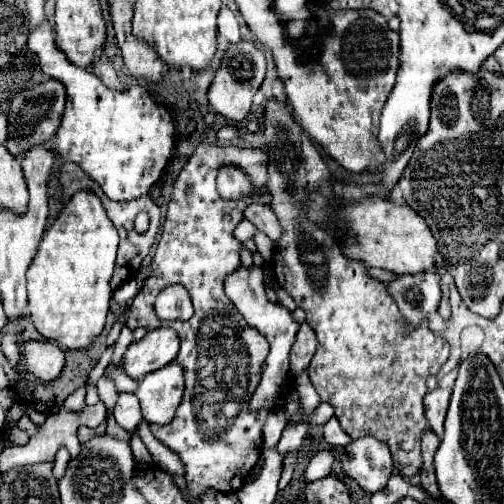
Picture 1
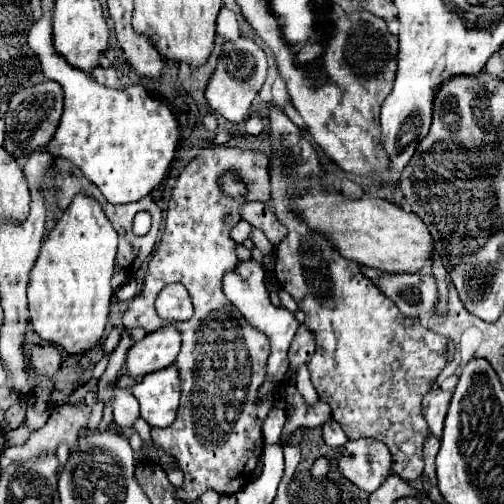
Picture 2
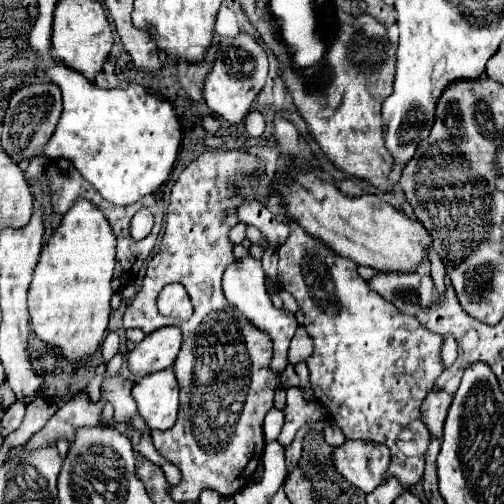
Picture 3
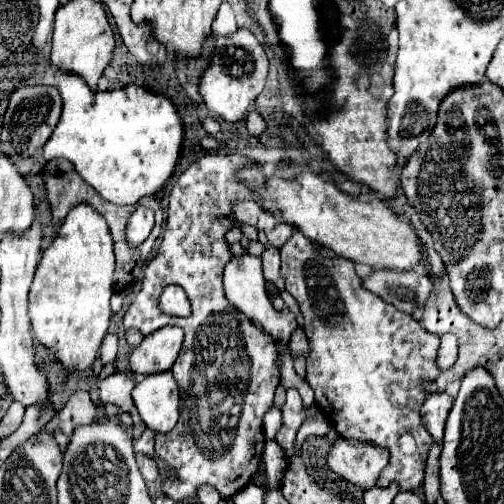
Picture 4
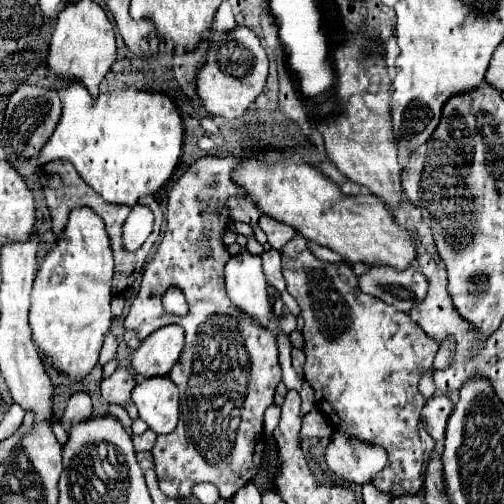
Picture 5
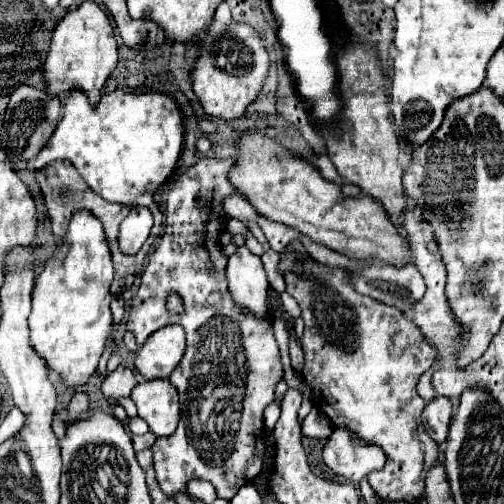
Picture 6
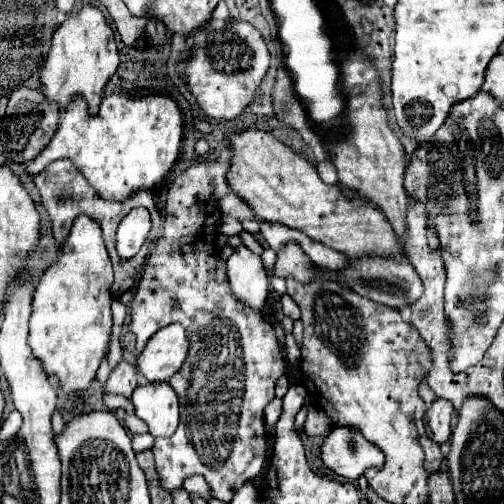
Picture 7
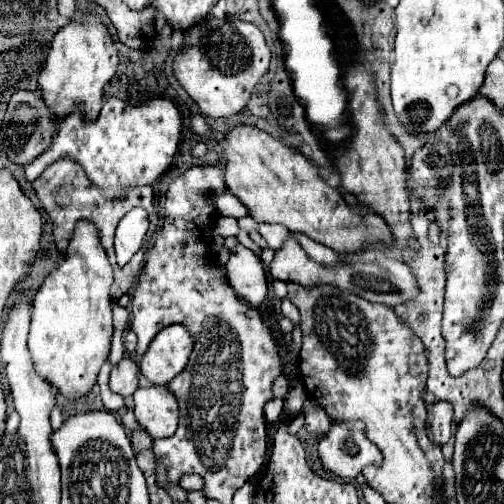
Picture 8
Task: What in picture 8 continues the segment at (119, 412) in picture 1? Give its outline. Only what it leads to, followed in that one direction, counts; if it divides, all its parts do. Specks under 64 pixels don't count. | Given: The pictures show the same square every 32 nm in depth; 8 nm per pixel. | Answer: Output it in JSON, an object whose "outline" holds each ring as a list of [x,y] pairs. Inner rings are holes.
{"outline":[[[124,358],[110,372],[110,390],[120,396],[132,396],[138,388],[138,364],[136,360]]]}

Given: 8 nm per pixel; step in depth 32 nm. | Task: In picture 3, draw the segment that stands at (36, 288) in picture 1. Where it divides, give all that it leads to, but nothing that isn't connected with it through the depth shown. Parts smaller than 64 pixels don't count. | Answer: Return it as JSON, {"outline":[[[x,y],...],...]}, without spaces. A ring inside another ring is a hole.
{"outline":[[[78,198],[64,214],[60,226],[42,246],[40,260],[28,288],[28,308],[32,332],[70,360],[86,362],[104,340],[110,316],[112,272],[116,236],[102,210],[86,198]]]}

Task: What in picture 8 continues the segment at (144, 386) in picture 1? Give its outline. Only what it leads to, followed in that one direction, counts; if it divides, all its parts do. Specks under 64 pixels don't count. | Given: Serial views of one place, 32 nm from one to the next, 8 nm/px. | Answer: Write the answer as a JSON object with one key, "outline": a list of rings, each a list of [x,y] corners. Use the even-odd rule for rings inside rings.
{"outline":[[[148,386],[134,392],[134,416],[152,438],[168,438],[178,426],[176,396],[168,386]]]}

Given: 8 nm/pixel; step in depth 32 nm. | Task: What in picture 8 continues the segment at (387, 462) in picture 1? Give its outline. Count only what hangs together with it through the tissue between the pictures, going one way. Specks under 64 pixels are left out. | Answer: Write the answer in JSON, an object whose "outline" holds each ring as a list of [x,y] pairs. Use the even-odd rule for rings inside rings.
{"outline":[[[332,424],[318,444],[320,462],[340,478],[356,480],[370,464],[382,464],[382,452],[364,436],[360,424]]]}

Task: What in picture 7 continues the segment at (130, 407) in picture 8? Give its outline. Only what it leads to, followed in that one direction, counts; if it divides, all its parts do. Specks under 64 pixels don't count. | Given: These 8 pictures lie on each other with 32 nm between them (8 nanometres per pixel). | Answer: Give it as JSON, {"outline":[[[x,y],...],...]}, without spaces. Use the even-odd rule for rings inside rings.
{"outline":[[[126,414],[124,419],[124,425],[127,427],[132,434],[143,434],[148,432],[147,425],[136,415],[128,415]]]}

